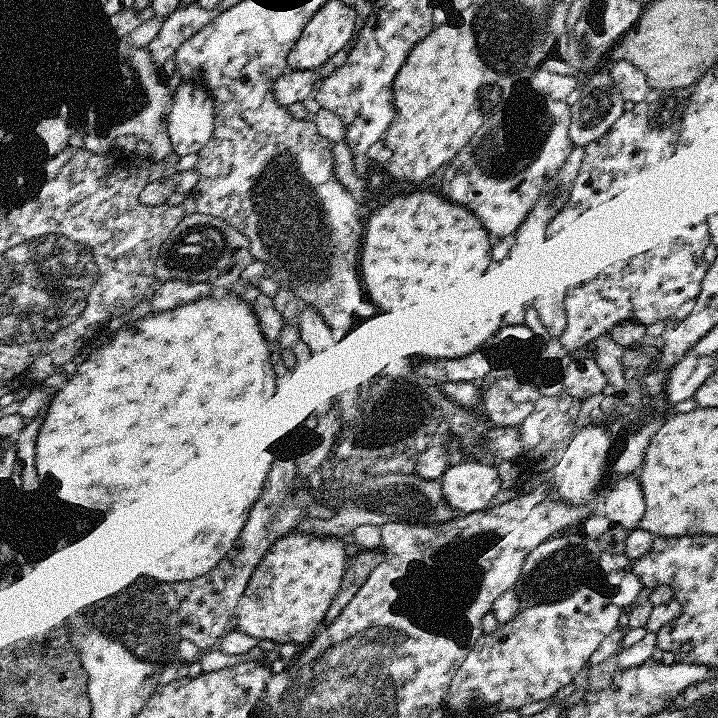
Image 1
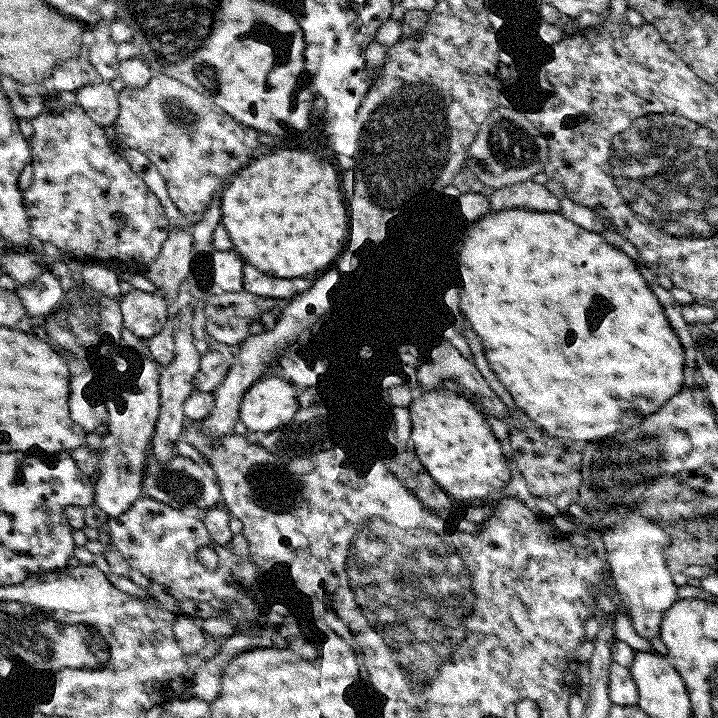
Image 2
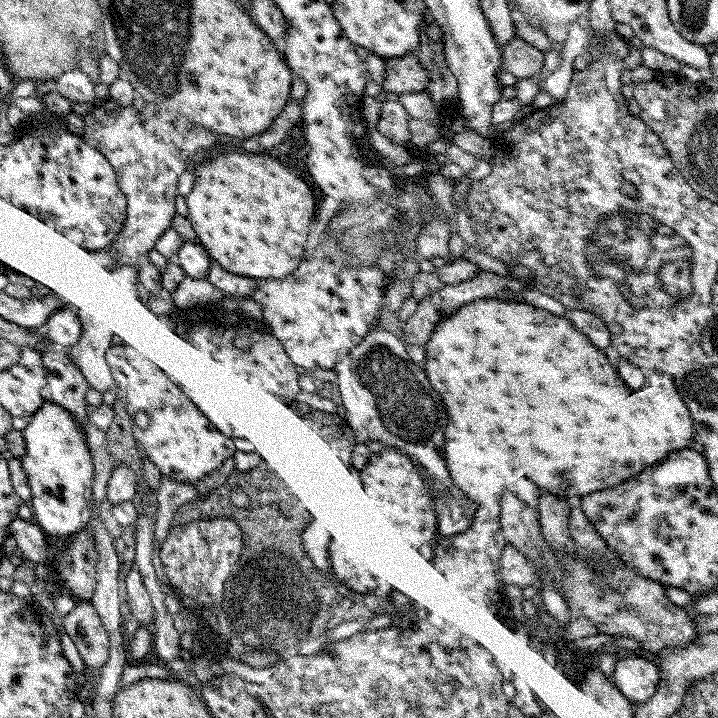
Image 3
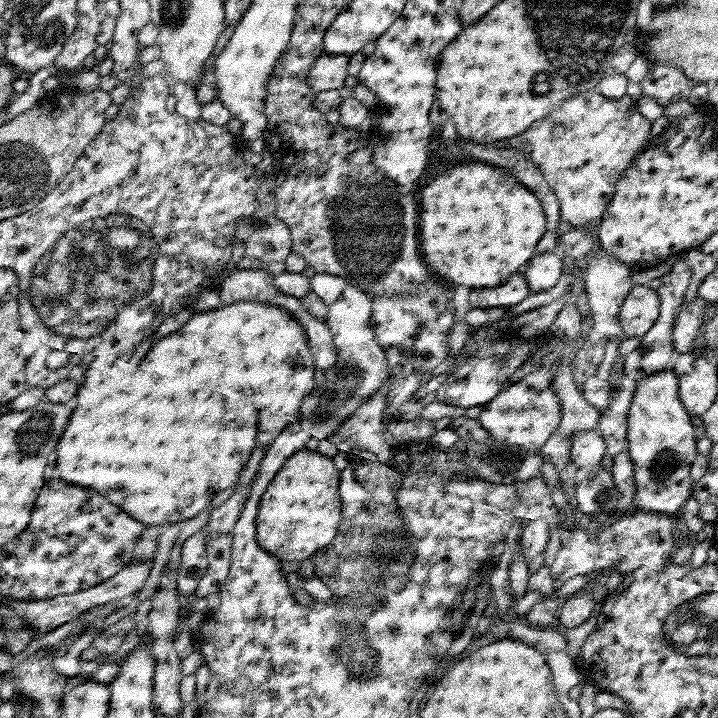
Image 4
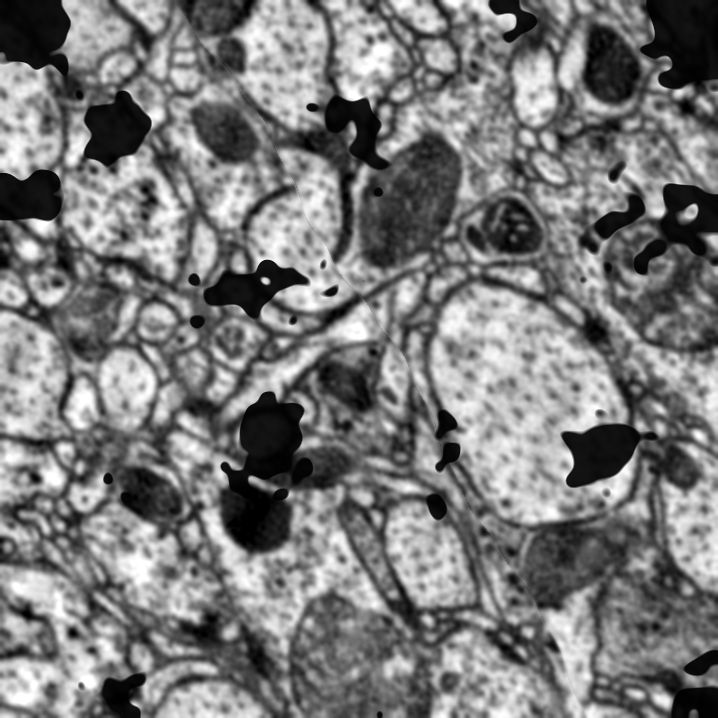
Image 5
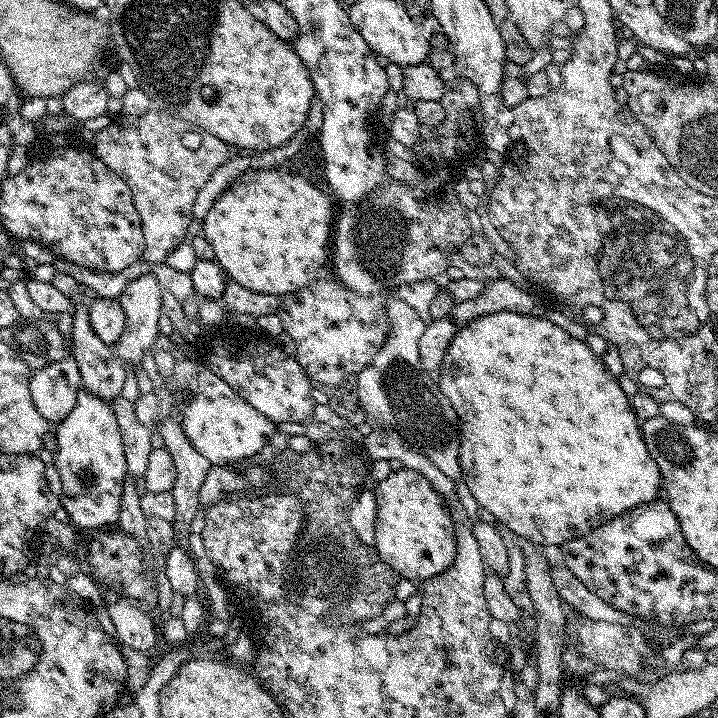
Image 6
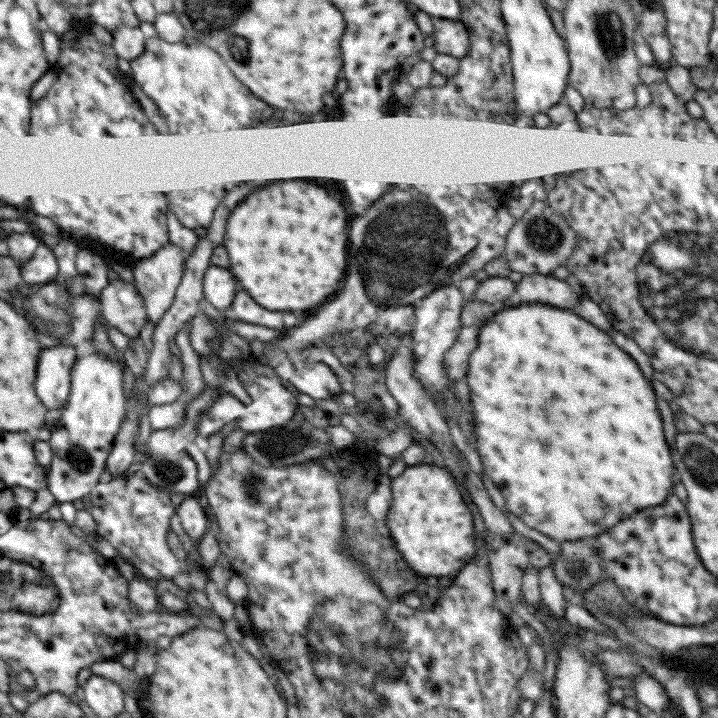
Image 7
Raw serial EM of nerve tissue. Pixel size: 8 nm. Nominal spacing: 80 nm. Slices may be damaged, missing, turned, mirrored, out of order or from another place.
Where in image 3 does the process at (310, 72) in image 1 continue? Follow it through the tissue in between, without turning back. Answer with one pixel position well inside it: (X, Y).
(405, 75)

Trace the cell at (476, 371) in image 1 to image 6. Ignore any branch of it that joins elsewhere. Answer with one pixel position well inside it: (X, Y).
(239, 300)

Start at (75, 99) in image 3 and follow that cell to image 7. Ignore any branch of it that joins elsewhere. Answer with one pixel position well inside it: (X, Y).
(110, 12)

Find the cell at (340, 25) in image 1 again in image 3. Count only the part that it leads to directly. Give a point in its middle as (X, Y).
(386, 19)

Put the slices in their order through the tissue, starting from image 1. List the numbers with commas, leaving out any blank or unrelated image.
1, 5, 2, 7, 4, 6, 3

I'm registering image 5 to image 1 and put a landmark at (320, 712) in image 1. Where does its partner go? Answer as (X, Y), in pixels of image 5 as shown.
(388, 678)

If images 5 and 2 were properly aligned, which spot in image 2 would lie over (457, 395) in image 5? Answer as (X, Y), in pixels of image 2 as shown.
(488, 320)

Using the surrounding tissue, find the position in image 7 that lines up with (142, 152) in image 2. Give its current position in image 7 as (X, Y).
(158, 99)

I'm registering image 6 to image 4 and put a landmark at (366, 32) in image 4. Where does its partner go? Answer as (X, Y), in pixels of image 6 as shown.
(381, 40)

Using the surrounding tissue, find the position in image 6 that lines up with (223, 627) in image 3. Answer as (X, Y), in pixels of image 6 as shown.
(277, 603)

